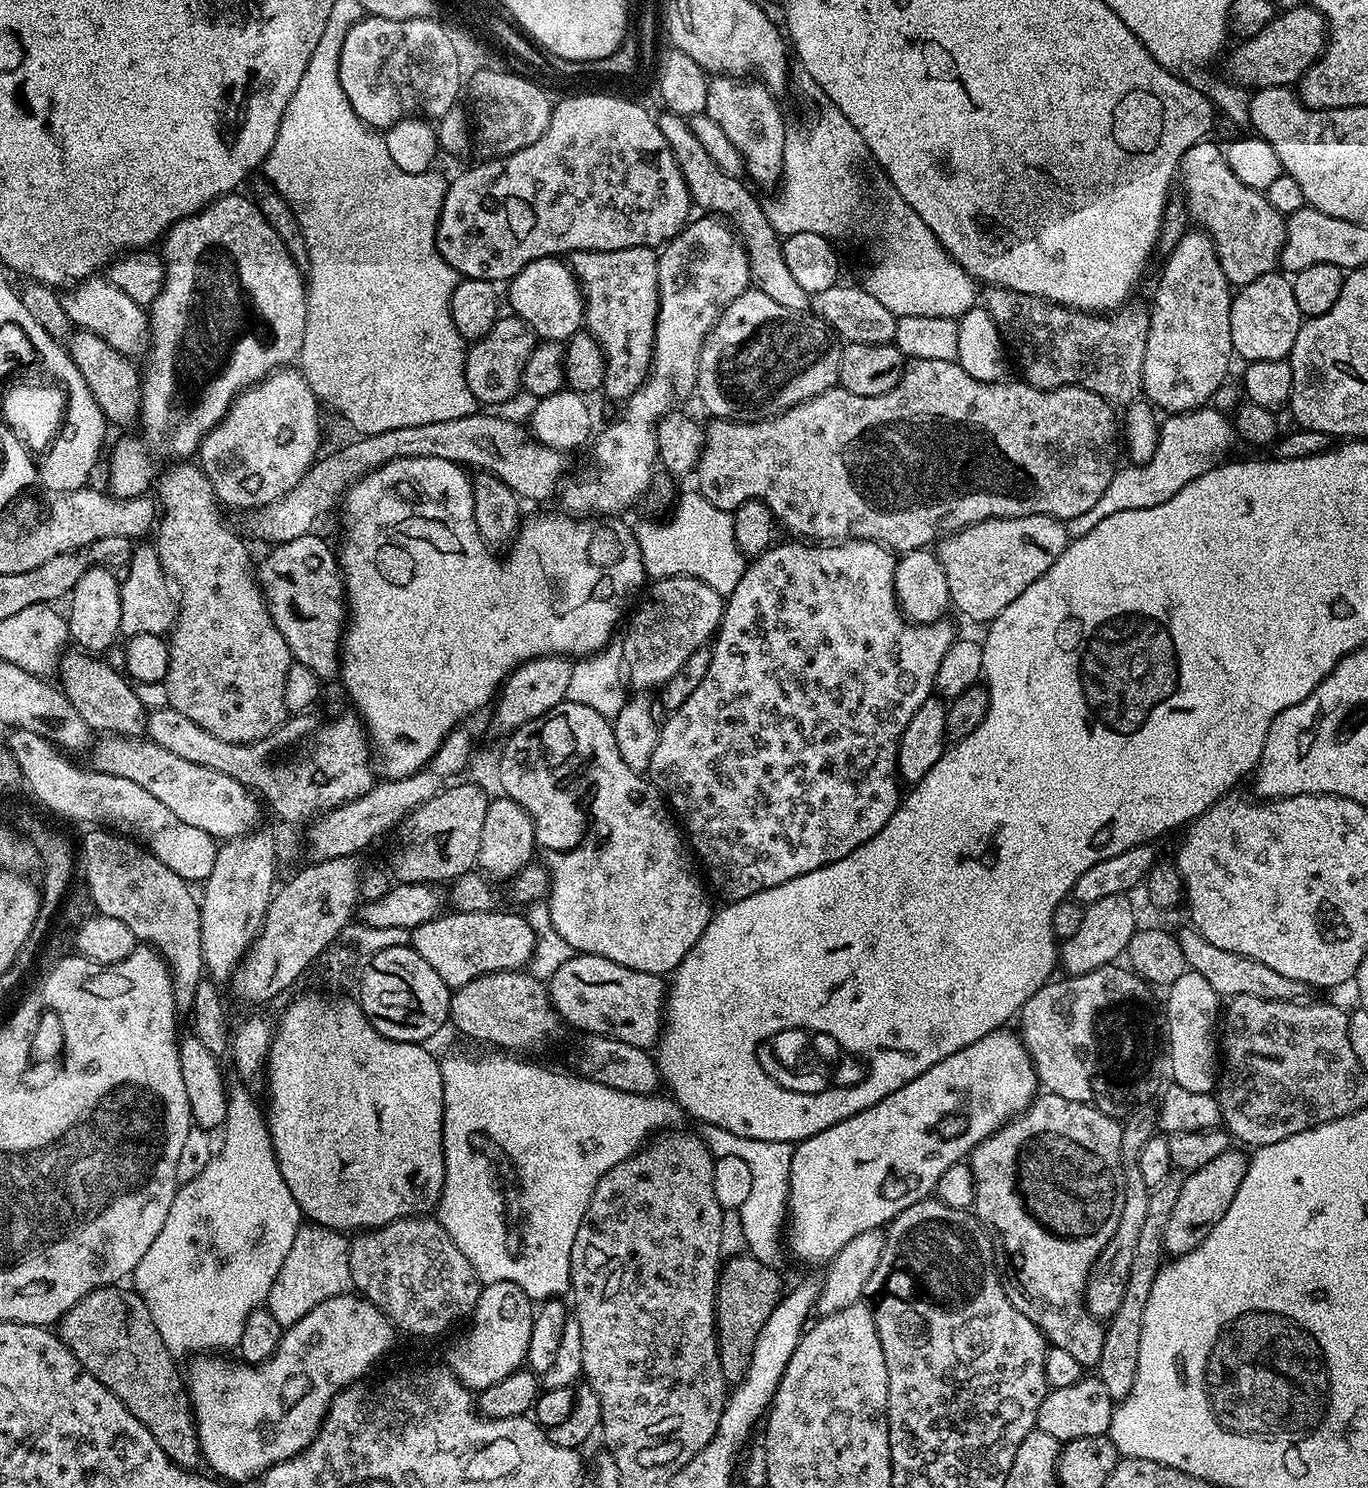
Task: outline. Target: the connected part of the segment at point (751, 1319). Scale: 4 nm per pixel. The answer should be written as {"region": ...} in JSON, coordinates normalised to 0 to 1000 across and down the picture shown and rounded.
{"region":[[[542,841],[527,850],[523,864],[523,903],[526,905],[526,915],[530,929],[537,931],[547,921],[548,909],[553,903],[557,891],[572,872],[569,853],[557,849],[549,842]]]}

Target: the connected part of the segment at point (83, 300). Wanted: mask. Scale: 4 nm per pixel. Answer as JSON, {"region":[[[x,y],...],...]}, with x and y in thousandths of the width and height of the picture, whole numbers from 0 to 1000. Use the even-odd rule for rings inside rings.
{"region":[[[68,184],[64,188],[52,192],[51,195],[44,199],[48,211],[53,214],[56,221],[75,227],[83,235],[94,241],[105,237],[110,231],[108,225],[108,210],[106,205],[98,203],[95,198],[89,198],[75,185]],[[50,196],[50,197],[49,197]]]}

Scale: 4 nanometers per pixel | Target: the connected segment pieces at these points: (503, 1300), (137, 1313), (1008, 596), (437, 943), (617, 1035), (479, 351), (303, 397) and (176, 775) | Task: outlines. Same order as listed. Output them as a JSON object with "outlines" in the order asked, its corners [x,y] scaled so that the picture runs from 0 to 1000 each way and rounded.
{"outlines":[[[[376,862],[354,863],[344,885],[345,890],[342,896],[327,906],[327,919],[343,934],[357,933],[361,929],[367,929],[367,926],[381,921],[386,913],[390,884],[390,874]]],[[[79,864],[69,866],[66,870],[61,870],[58,876],[44,886],[42,898],[57,913],[57,915],[110,961],[110,964],[115,967],[115,972],[118,972],[128,984],[143,987],[148,981],[146,968],[144,966],[143,956],[140,948],[137,932],[132,921],[131,923],[129,918],[129,913],[121,907],[106,874],[98,867],[94,868],[93,874],[88,867],[88,865]]],[[[770,347],[719,349],[689,361],[686,374],[694,392],[695,408],[711,417],[727,417],[753,391],[762,388],[773,378],[781,365],[780,354]]],[[[328,612],[322,614],[318,618],[308,620],[308,622],[300,624],[300,637],[320,654],[320,657],[326,660],[327,663],[333,665],[341,663],[341,660],[346,660],[346,657],[352,657],[362,653],[376,653],[387,650],[389,642],[391,641],[392,628],[383,614],[380,613],[335,613]]],[[[419,641],[415,646],[409,649],[403,659],[400,659],[404,675],[414,688],[425,691],[427,695],[445,696],[452,700],[461,700],[461,703],[474,706],[482,698],[484,683],[487,679],[487,661],[483,657],[472,655],[469,652],[461,652],[434,641]]],[[[376,211],[366,212],[362,219],[352,228],[344,229],[339,240],[339,248],[341,249],[341,259],[344,259],[344,265],[352,272],[368,272],[371,269],[374,269],[382,261],[382,249],[385,246],[385,242],[392,234],[393,226],[389,222],[384,215],[380,215]]],[[[213,246],[198,250],[183,261],[178,261],[167,274],[167,278],[149,293],[145,304],[145,314],[149,315],[154,327],[158,330],[162,339],[170,341],[192,343],[197,337],[206,335],[227,317],[235,306],[234,302],[235,269],[228,263],[222,251]]],[[[76,493],[69,498],[69,503],[70,509],[66,511],[69,518],[101,526],[101,528],[110,531],[115,539],[127,544],[136,555],[145,555],[145,558],[151,558],[151,560],[157,562],[161,566],[188,558],[191,538],[179,527],[168,523],[168,520],[146,515],[145,512],[136,512],[136,509],[130,509],[130,507],[124,507],[124,504],[118,504],[118,501],[102,495]]]]}

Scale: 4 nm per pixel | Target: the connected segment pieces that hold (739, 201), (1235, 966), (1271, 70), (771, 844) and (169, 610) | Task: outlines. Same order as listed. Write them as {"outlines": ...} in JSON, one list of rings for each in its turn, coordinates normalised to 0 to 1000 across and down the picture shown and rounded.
{"outlines":[[[[485,74],[480,78],[481,87],[484,87],[484,93],[490,98],[496,112],[499,114],[499,120],[506,131],[506,136],[510,140],[529,147],[537,154],[547,171],[547,184],[549,190],[560,200],[566,200],[569,206],[575,206],[575,208],[590,210],[592,207],[592,197],[583,192],[580,184],[577,184],[577,179],[575,179],[572,159],[563,152],[559,138],[553,135],[550,127],[542,119],[531,117],[528,112],[522,110],[522,106],[510,95],[505,83],[501,79]]],[[[866,622],[863,626],[860,626],[859,630],[861,636],[864,637],[864,641],[867,644],[869,651],[879,655],[892,671],[916,669],[926,672],[950,673],[955,670],[953,669],[957,669],[956,662],[946,660],[946,657],[940,657],[938,655],[933,655],[931,652],[928,652],[928,649],[923,649],[923,647],[917,647],[917,644],[911,644],[908,641],[902,641],[899,638],[893,638],[891,636],[882,633],[882,630],[879,630],[879,628],[871,622]]],[[[958,4],[954,5],[942,5],[930,11],[920,23],[913,27],[904,29],[901,36],[898,34],[898,48],[904,57],[919,59],[940,59],[947,57],[958,47],[958,44],[968,36],[968,30],[971,29],[971,16],[963,6]]],[[[621,362],[616,364],[602,364],[599,367],[591,367],[588,364],[579,365],[582,366],[565,365],[564,368],[559,369],[558,372],[552,374],[545,381],[542,386],[542,391],[539,391],[539,394],[537,394],[537,397],[531,402],[529,415],[526,416],[526,421],[522,428],[522,432],[520,433],[519,450],[516,450],[516,456],[513,456],[513,458],[510,460],[510,464],[507,464],[507,466],[504,466],[504,469],[501,469],[501,472],[499,472],[499,474],[496,474],[496,477],[490,479],[488,482],[488,485],[486,485],[485,484],[482,487],[480,501],[478,502],[478,505],[475,509],[474,516],[472,518],[477,526],[482,530],[486,538],[490,541],[490,545],[496,549],[496,553],[504,565],[505,572],[510,576],[516,589],[516,585],[518,585],[518,589],[517,589],[517,591],[519,592],[519,594],[519,591],[520,591],[521,595],[520,594],[520,596],[521,597],[523,596],[530,602],[529,604],[532,606],[548,603],[548,601],[554,601],[557,598],[563,598],[566,595],[572,595],[572,593],[577,593],[586,587],[592,587],[601,582],[613,579],[613,577],[618,577],[618,574],[621,574],[627,569],[630,569],[630,566],[639,563],[639,560],[642,560],[645,558],[645,555],[648,555],[648,552],[651,552],[651,550],[657,543],[659,537],[659,532],[658,532],[659,527],[655,518],[655,507],[656,507],[658,497],[665,485],[665,483],[668,483],[671,474],[674,474],[674,472],[677,472],[682,467],[686,448],[689,446],[692,437],[694,437],[696,431],[700,429],[700,427],[700,425],[696,423],[696,419],[693,417],[693,415],[688,415],[681,419],[667,419],[662,415],[656,406],[655,397],[653,392],[653,387],[656,376],[646,366],[640,366],[638,363]]],[[[97,368],[94,378],[94,388],[90,388],[88,393],[88,404],[89,405],[88,425],[91,428],[100,427],[101,426],[120,427],[125,425],[126,420],[129,418],[130,403],[124,394],[124,388],[117,380],[113,368]]]]}

